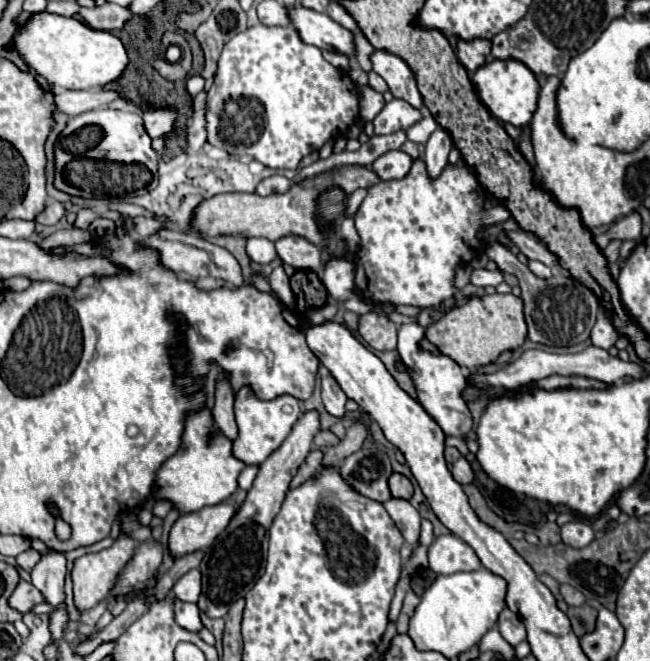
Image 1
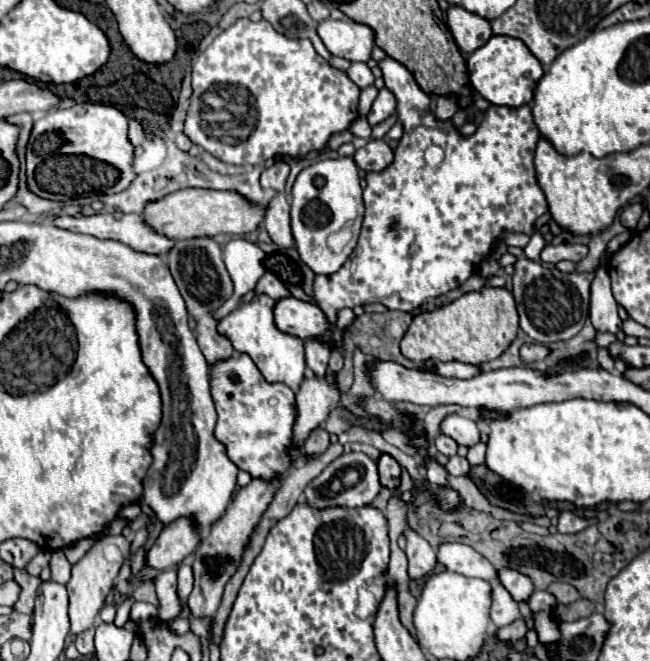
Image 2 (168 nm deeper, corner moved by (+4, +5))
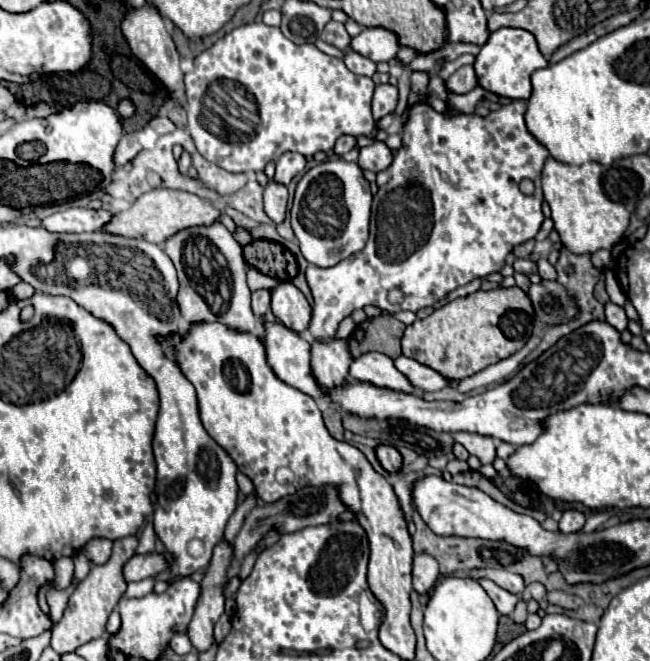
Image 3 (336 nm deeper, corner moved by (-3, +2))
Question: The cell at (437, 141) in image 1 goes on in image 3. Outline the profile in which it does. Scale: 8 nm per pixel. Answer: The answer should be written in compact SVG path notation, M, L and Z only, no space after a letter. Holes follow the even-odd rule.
M461 66L447 82L445 82L447 90L453 94L467 94L477 86L477 76L473 66Z

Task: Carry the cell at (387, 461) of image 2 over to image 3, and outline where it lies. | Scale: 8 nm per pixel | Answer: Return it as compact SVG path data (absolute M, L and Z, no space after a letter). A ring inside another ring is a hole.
M377 446L377 458L381 466L391 474L397 474L403 466L403 456L393 446Z

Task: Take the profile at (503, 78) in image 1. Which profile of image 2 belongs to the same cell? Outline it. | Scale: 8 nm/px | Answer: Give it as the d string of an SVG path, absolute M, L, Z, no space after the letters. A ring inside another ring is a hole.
M492 35L488 43L466 59L466 67L470 73L470 85L490 103L520 107L530 103L534 97L534 83L542 77L542 63L530 53L530 49L522 43L522 39L514 39L508 35Z

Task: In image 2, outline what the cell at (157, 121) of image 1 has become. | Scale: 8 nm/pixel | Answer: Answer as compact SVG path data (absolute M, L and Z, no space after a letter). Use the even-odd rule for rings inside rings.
M130 121L130 129L128 129L128 139L132 147L138 147L144 143L144 131L142 125L138 121Z

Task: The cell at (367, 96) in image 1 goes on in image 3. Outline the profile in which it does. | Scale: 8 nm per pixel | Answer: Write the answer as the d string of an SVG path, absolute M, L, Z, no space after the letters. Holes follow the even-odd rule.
M345 50L345 66L353 72L353 74L359 74L359 76L373 76L377 72L377 64L371 62L369 58L361 56L361 54L353 54L353 50Z

